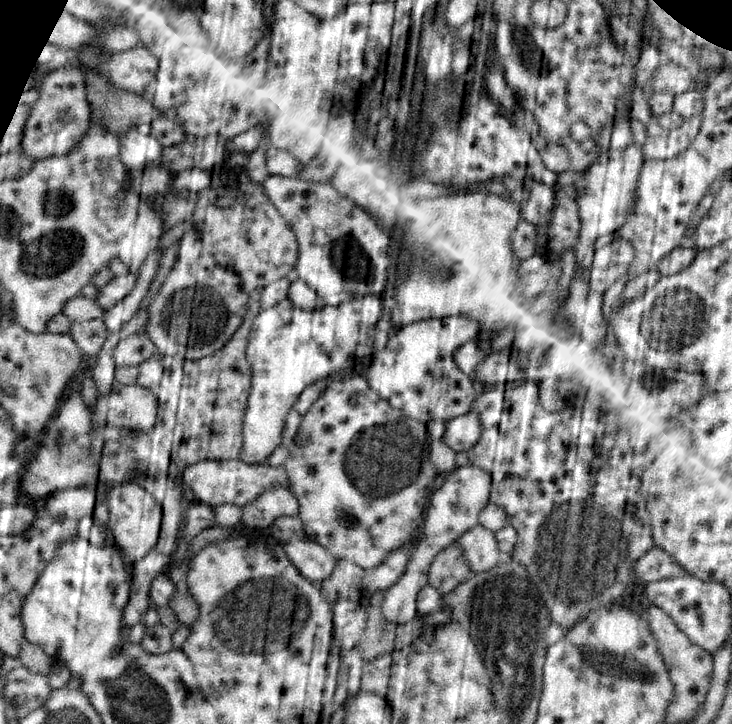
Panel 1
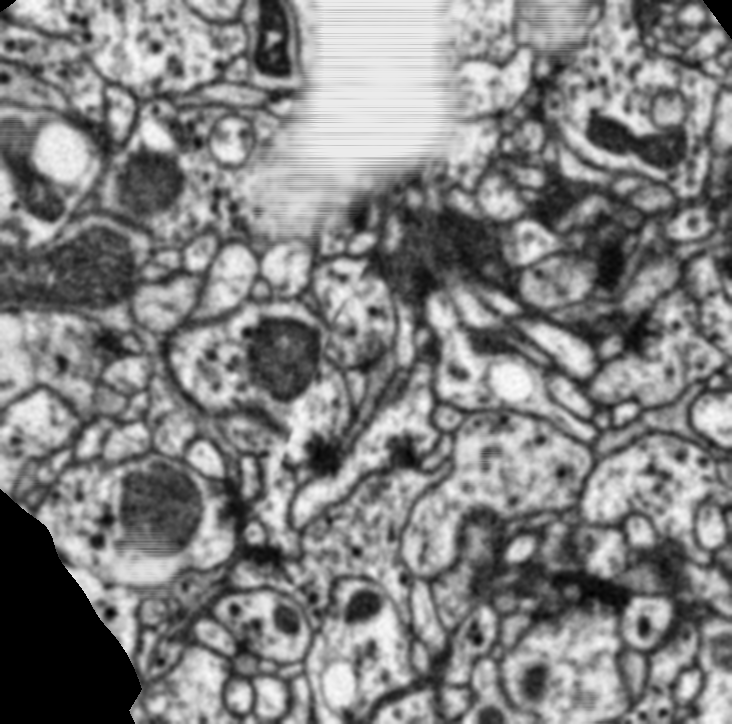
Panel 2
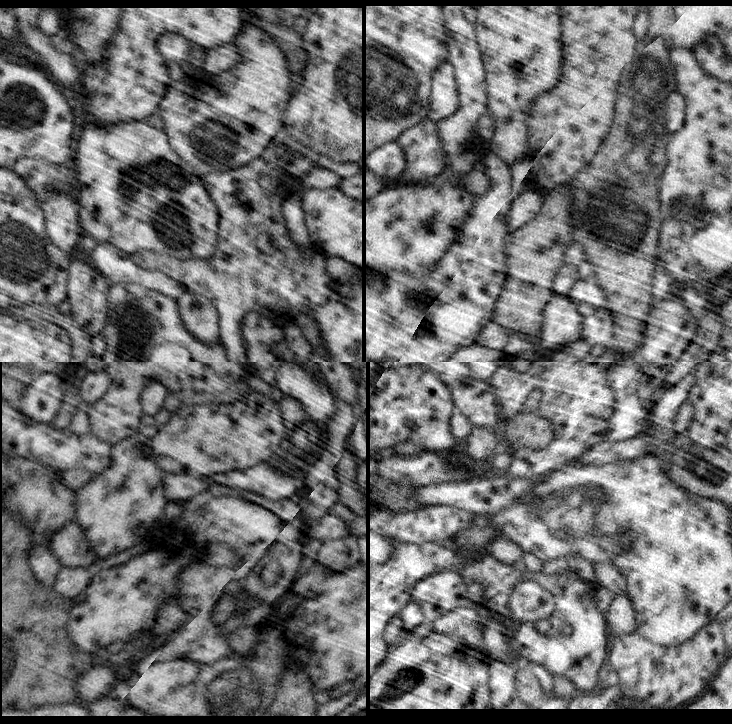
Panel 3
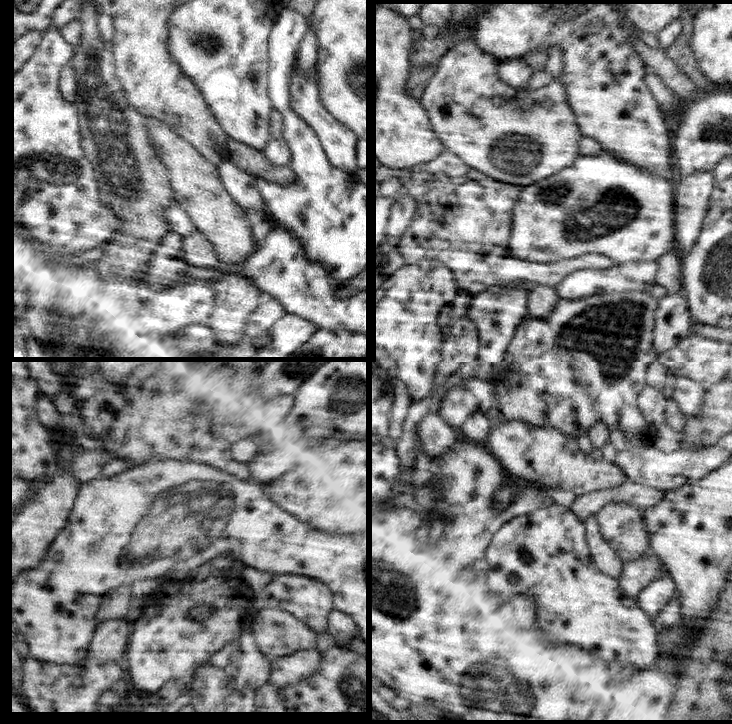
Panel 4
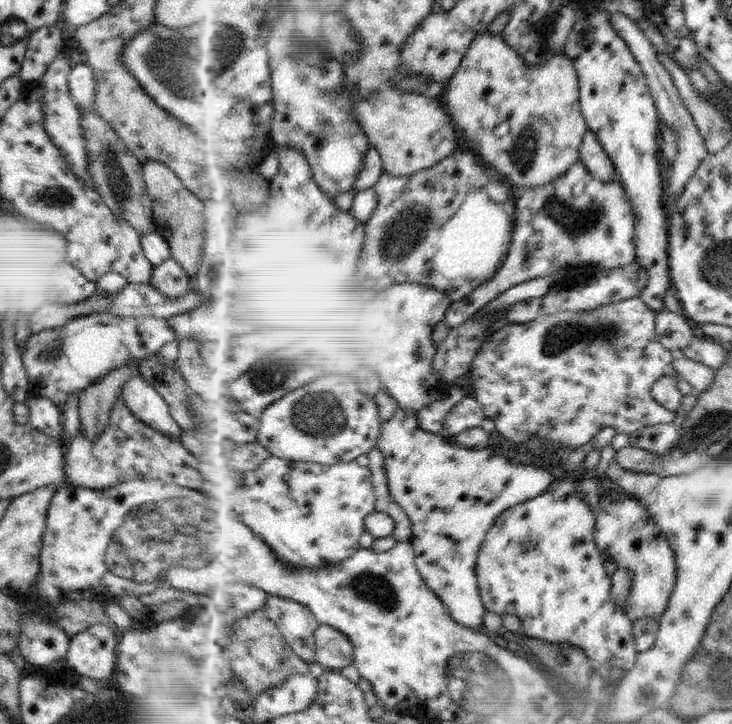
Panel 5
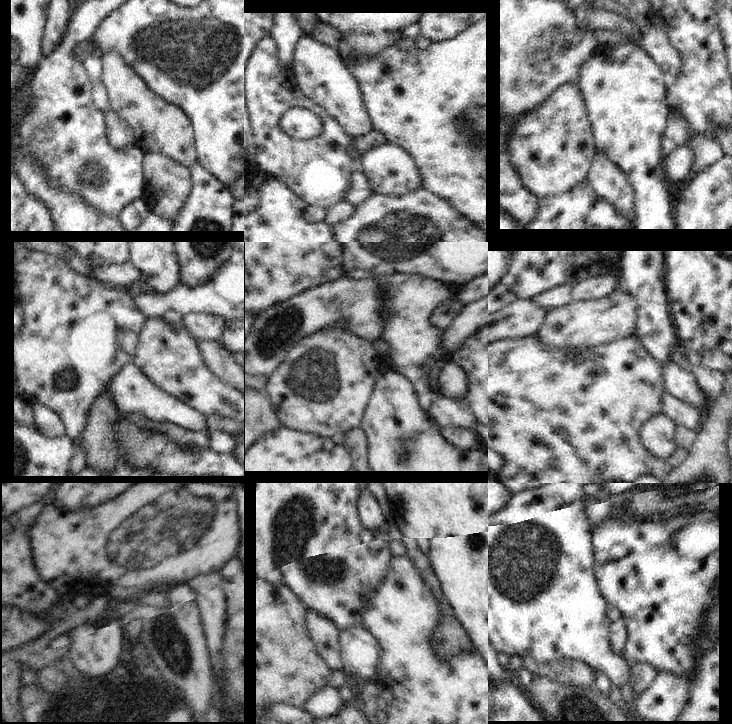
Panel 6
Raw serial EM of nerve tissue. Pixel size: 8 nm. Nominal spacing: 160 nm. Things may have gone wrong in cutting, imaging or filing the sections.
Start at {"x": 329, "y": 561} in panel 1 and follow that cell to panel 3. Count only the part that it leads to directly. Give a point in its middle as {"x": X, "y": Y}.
{"x": 387, "y": 162}

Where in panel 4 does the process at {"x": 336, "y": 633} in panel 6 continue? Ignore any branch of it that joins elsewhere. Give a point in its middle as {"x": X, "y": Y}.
{"x": 310, "y": 600}

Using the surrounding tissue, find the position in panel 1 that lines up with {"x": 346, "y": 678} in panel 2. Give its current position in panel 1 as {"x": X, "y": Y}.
{"x": 77, "y": 448}

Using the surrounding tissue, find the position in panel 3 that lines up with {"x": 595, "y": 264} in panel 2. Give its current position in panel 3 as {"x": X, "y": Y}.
{"x": 318, "y": 614}

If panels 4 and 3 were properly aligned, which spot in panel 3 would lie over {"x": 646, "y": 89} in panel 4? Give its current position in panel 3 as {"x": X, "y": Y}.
{"x": 82, "y": 75}

